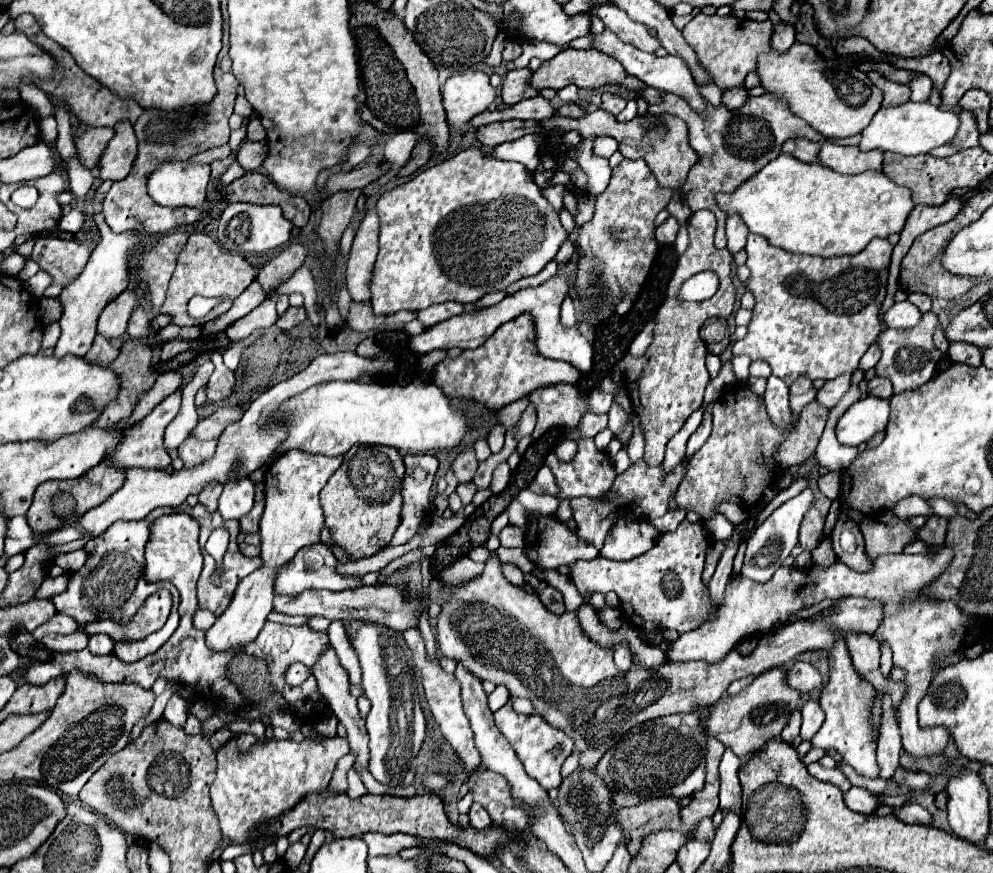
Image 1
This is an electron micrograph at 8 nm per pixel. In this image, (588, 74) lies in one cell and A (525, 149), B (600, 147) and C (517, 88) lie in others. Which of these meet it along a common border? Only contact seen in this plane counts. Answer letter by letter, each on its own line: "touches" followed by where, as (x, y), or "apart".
A: apart
B: apart
C: touches (532, 84)

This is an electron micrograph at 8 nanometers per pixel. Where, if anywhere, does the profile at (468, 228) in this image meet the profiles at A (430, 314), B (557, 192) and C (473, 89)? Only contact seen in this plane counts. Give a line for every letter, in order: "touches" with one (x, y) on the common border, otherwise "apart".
A: touches (441, 302)
B: touches (548, 201)
C: apart

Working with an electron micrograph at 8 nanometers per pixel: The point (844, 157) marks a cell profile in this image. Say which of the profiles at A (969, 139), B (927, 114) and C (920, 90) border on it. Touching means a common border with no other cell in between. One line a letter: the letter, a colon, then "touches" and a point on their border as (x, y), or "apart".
A: apart
B: touches (869, 150)
C: apart

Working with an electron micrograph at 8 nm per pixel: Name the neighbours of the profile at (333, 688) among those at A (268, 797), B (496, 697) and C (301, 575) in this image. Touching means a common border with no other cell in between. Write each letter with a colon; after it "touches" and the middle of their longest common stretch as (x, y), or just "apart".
A: touches (348, 743)
B: apart
C: apart

